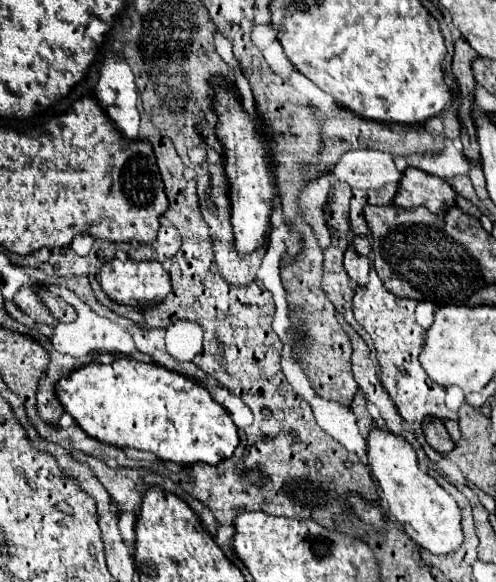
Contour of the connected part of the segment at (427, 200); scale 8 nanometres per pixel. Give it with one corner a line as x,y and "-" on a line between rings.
407,168
399,182
393,204
403,208
427,206
433,214
443,214
455,206
457,192
443,178
431,176
419,168

